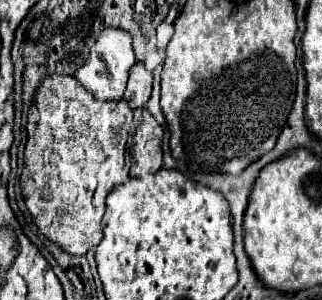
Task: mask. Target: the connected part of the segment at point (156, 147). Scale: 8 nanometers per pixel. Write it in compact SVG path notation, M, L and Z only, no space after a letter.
M146 108L134 110L130 176L154 174L162 168L162 128Z

